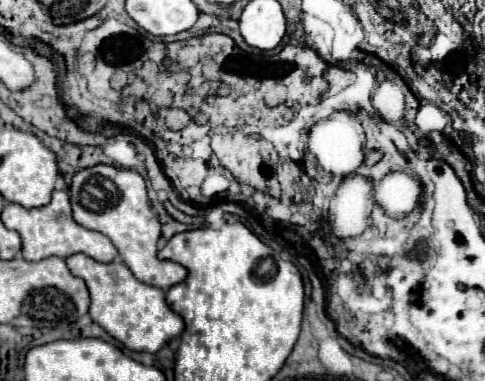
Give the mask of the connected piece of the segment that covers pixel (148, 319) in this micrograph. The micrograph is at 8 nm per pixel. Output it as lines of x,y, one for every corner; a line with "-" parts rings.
76,253
66,259
66,265
72,275
86,281
92,299
90,303
92,321
98,323
108,335
118,339
126,349
156,353
172,337
178,337
182,333
182,317
170,311
170,307
164,301
164,291
140,283
120,259
100,263
82,253

